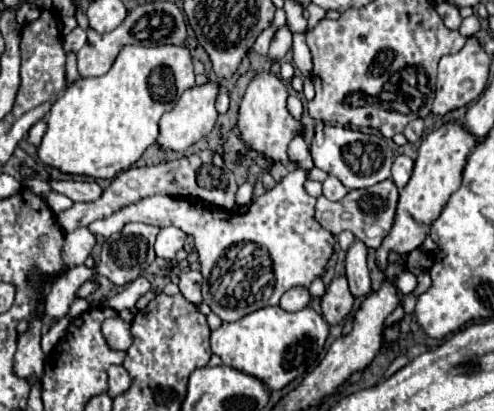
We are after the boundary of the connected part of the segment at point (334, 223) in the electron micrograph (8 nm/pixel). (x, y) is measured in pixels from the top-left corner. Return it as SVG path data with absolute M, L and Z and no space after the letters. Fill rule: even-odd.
M386 179L368 189L354 189L340 201L328 201L326 197L318 197L316 221L320 221L320 225L334 235L340 235L342 231L352 231L370 249L378 249L394 223L396 203L398 203L398 189L392 179Z

